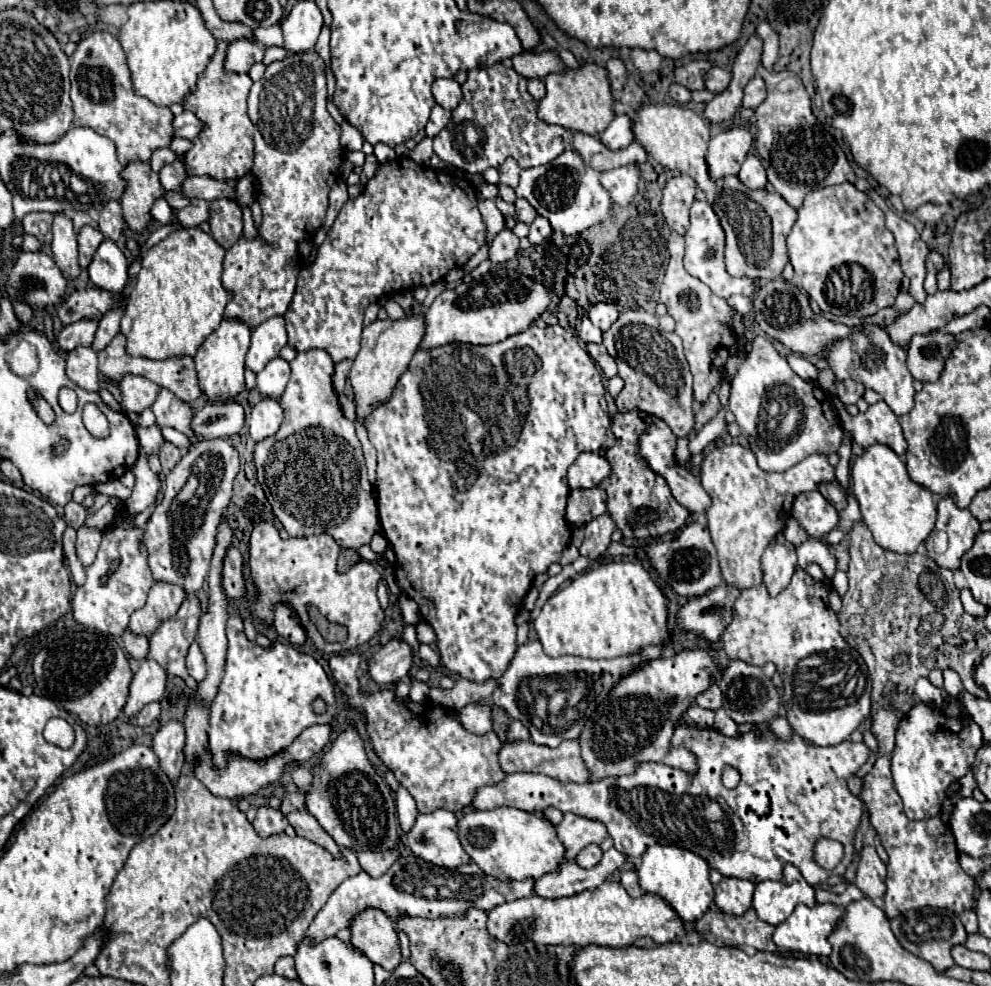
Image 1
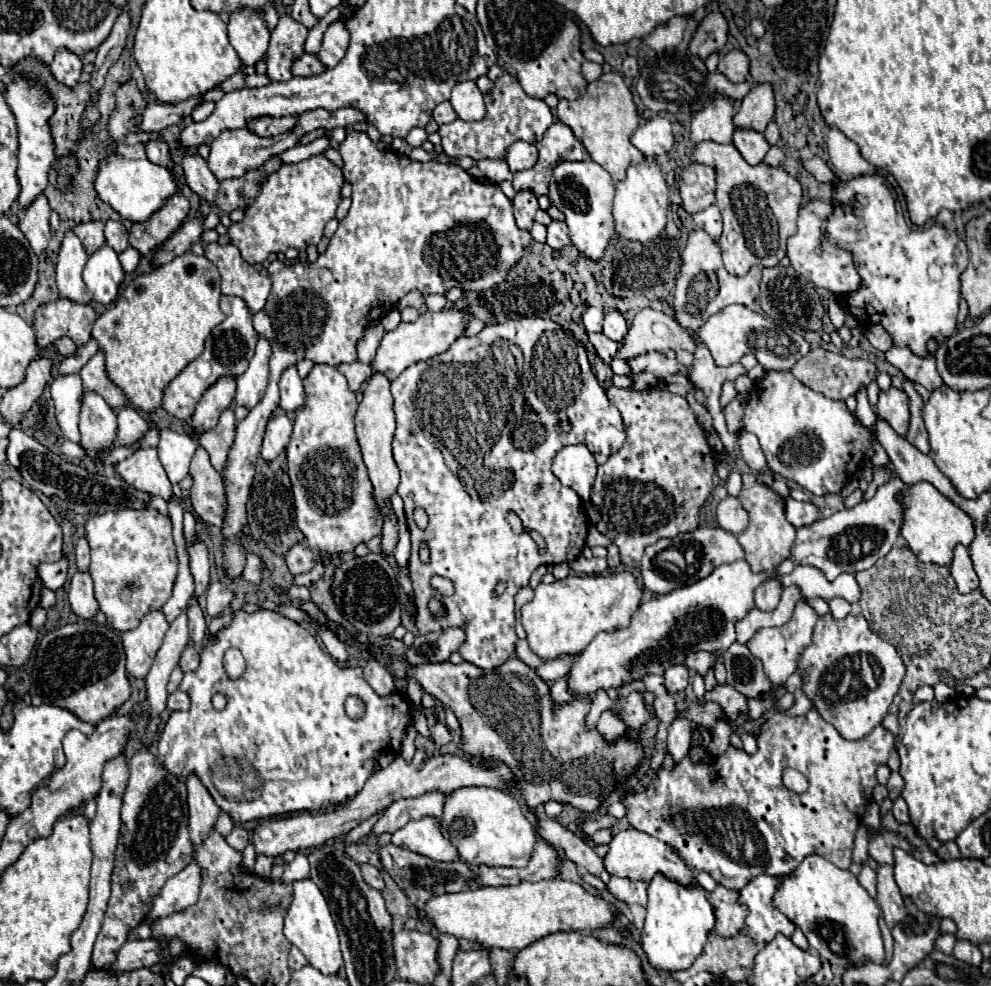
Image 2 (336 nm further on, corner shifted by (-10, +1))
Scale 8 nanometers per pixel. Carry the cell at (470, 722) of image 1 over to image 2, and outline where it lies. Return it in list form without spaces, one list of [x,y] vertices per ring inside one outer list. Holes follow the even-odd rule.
[[[438,722],[438,724],[434,724],[434,726],[430,728],[430,738],[432,738],[438,746],[448,744],[448,742],[450,742],[450,730],[446,728],[446,724]]]

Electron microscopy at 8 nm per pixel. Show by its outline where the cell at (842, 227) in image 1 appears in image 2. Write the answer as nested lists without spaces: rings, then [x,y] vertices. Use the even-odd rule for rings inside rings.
[[[816,200],[800,210],[798,232],[788,240],[788,258],[792,262],[792,268],[806,280],[814,282],[820,288],[826,288],[828,292],[832,292],[836,296],[846,296],[848,292],[852,292],[860,286],[860,276],[852,264],[852,256],[848,256],[848,252],[844,252],[840,246],[824,240],[824,234],[820,228],[822,228],[822,222],[826,220],[826,216],[832,212],[832,208],[834,208],[834,204],[830,200],[828,202]]]

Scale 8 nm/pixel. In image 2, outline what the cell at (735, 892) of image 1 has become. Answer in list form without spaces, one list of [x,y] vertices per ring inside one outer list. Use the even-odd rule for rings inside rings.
[[[718,884],[716,890],[708,894],[708,900],[716,916],[714,932],[722,938],[736,936],[744,928],[744,916],[746,916],[744,906],[738,904],[738,892]]]

